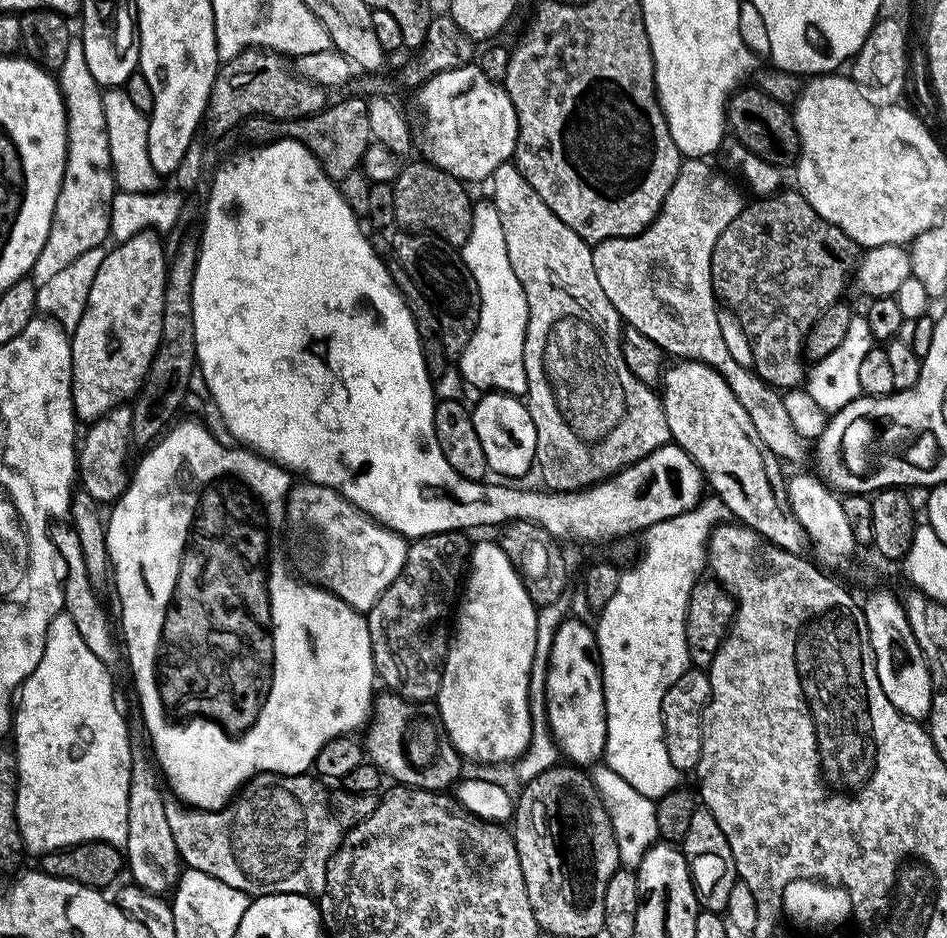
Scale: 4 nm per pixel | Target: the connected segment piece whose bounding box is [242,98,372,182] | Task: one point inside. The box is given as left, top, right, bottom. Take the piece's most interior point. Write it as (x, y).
(338, 136)

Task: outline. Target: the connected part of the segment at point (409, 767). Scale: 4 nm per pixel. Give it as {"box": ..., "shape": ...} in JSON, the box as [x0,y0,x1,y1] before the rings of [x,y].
{"box":[364,690,462,792],"shape":[[[384,690],[375,697],[364,734],[367,759],[381,773],[389,772],[397,785],[440,792],[451,789],[461,779],[462,757],[440,725],[435,703],[407,700],[399,691]]]}

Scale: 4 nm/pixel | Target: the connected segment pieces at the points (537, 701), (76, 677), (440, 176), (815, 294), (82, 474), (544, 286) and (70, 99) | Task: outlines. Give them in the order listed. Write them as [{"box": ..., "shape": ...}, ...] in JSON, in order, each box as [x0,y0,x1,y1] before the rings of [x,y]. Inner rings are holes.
[{"box":[514,602,569,782],"shape":[[[564,602],[543,605],[536,614],[536,645],[534,646],[534,662],[530,666],[530,682],[528,683],[528,705],[530,706],[530,742],[524,753],[514,761],[516,776],[520,782],[538,778],[538,774],[546,774],[546,770],[557,767],[562,753],[556,744],[554,734],[550,730],[548,711],[546,710],[546,678],[548,677],[548,659],[554,642],[554,634],[569,615]]]},{"box":[11,611,134,854],"shape":[[[63,611],[56,615],[50,622],[50,630],[46,638],[46,646],[42,650],[42,659],[38,661],[38,666],[33,670],[24,683],[20,686],[18,693],[18,703],[14,708],[14,723],[11,735],[16,736],[14,751],[16,753],[16,773],[18,774],[18,790],[16,791],[16,817],[18,818],[18,830],[20,831],[20,843],[23,851],[43,854],[52,852],[56,848],[68,848],[72,844],[85,844],[91,840],[101,840],[107,844],[112,844],[115,848],[123,849],[126,842],[126,830],[128,829],[128,803],[130,802],[130,766],[132,765],[132,753],[134,745],[128,737],[128,724],[124,721],[124,716],[120,713],[120,708],[116,705],[116,692],[112,689],[112,676],[109,665],[103,664],[86,646],[82,634],[78,634],[78,626],[74,626],[74,618],[70,618],[68,613]]]},{"box":[392,158,474,246],"shape":[[[417,158],[413,164],[405,163],[400,169],[400,175],[392,184],[396,224],[401,229],[410,232],[427,232],[430,236],[441,236],[447,244],[462,246],[468,241],[468,235],[472,229],[472,206],[474,203],[473,197],[468,197],[468,192],[464,188],[467,187],[455,176],[451,176],[449,172],[443,172],[440,168],[435,168],[423,159]]]},{"box":[712,190,858,390],"shape":[[[781,190],[771,196],[761,196],[753,199],[753,204],[745,203],[740,209],[738,218],[734,218],[734,222],[730,222],[730,226],[726,226],[726,230],[722,230],[712,255],[712,288],[716,291],[717,297],[727,307],[731,308],[734,314],[738,316],[739,321],[742,322],[742,328],[746,332],[746,337],[749,339],[750,348],[754,354],[756,375],[763,378],[767,384],[772,385],[777,390],[796,390],[805,383],[808,331],[814,326],[817,318],[828,309],[829,304],[837,303],[843,297],[840,295],[843,294],[844,287],[850,284],[853,279],[858,263],[858,245],[845,232],[838,230],[838,226],[826,222],[826,218],[822,218],[814,210],[814,206],[810,206],[810,202],[806,202],[806,198],[799,190],[791,191]]]},{"box":[78,406,132,502],"shape":[[[119,406],[109,410],[105,416],[91,421],[88,433],[83,433],[78,444],[78,480],[83,491],[90,493],[97,502],[115,502],[128,489],[130,460],[128,464],[128,440],[132,435],[132,410]]]},{"box":[490,162,670,492],"shape":[[[509,162],[498,166],[498,170],[494,170],[494,174],[490,178],[491,184],[490,199],[498,210],[498,218],[502,218],[502,234],[506,238],[506,254],[510,254],[510,266],[514,266],[514,274],[518,274],[518,282],[522,282],[522,290],[526,294],[528,321],[526,322],[526,342],[524,343],[524,369],[528,383],[526,403],[530,410],[530,418],[534,418],[534,430],[536,431],[535,467],[544,471],[543,487],[545,489],[554,492],[575,492],[577,488],[588,488],[591,484],[609,479],[616,472],[621,472],[627,464],[649,456],[654,450],[669,443],[670,433],[664,406],[661,397],[657,393],[655,396],[649,385],[634,378],[630,366],[626,366],[626,362],[622,358],[622,350],[620,349],[622,321],[618,310],[614,310],[610,298],[606,298],[606,293],[598,283],[598,274],[594,274],[593,245],[578,234],[574,234],[574,230],[570,230],[570,226],[566,226],[566,222],[562,222],[562,218],[558,218],[558,214],[554,214],[554,210],[550,210],[550,206],[546,206],[546,202],[542,202],[542,198],[538,198],[534,186],[530,186],[530,182],[526,182],[526,178],[516,168],[515,163]]]},{"box":[30,34,113,286],"shape":[[[73,34],[70,38],[66,58],[58,70],[58,83],[66,106],[68,149],[62,186],[58,190],[58,202],[50,222],[50,234],[46,234],[46,246],[42,246],[42,254],[38,254],[30,273],[37,286],[50,282],[58,270],[70,266],[70,262],[86,254],[86,250],[94,250],[94,246],[104,244],[110,236],[108,227],[113,198],[108,192],[108,175],[112,173],[110,134],[106,134],[102,86],[94,74],[90,74],[84,42],[79,35]]]}]

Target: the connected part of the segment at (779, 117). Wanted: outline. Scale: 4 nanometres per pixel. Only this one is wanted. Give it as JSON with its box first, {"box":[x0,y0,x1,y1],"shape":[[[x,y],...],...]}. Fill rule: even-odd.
{"box":[726,86,800,166],"shape":[[[741,86],[732,93],[728,107],[726,109],[726,124],[733,137],[739,138],[754,155],[762,157],[763,160],[769,160],[771,164],[784,166],[784,163],[795,161],[796,155],[800,152],[800,139],[796,123],[792,117],[793,109],[787,104],[778,102],[778,98],[770,98],[761,88],[755,86]]]}

